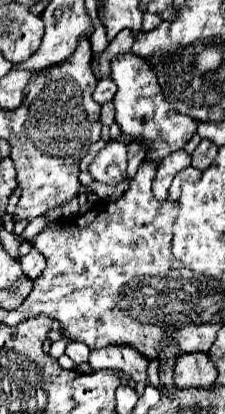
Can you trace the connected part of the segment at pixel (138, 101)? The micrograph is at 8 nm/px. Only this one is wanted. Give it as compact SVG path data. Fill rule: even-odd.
M131 54L117 56L111 64L111 78L117 84L117 94L113 98L115 122L121 126L125 136L145 148L147 162L159 164L167 154L181 150L185 142L195 134L197 122L189 116L175 112L175 108L167 104L167 100L163 98L163 90L155 80L155 72L145 60L139 60L139 56Z

